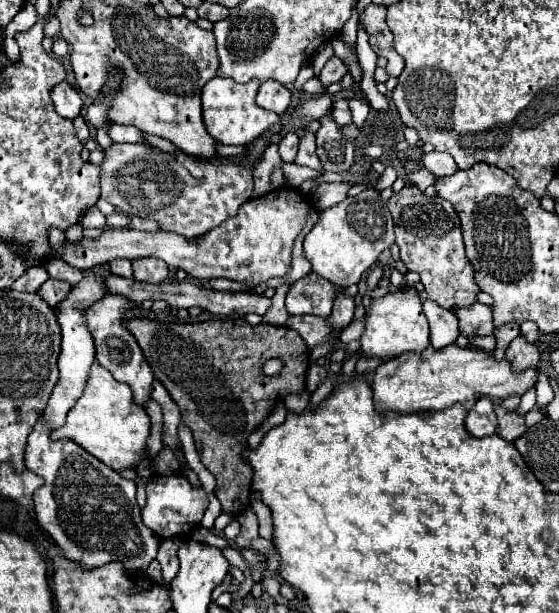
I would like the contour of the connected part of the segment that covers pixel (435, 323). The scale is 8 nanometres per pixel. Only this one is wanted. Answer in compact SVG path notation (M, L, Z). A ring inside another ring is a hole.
M430 300L424 302L424 314L430 322L430 344L438 350L452 344L458 338L458 318L452 310L446 310Z

